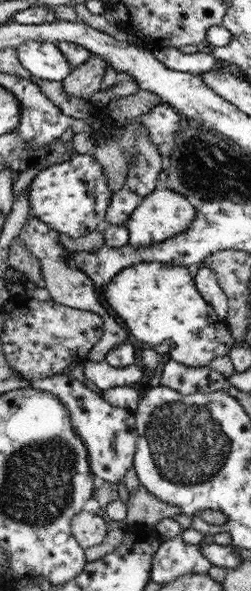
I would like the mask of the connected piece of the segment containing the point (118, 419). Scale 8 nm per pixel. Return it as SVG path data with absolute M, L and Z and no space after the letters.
M54 375L46 379L34 379L31 386L57 395L58 400L70 411L72 426L86 445L89 465L97 481L116 483L119 479L123 480L133 465L136 450L135 412L109 404L94 387L73 377Z

